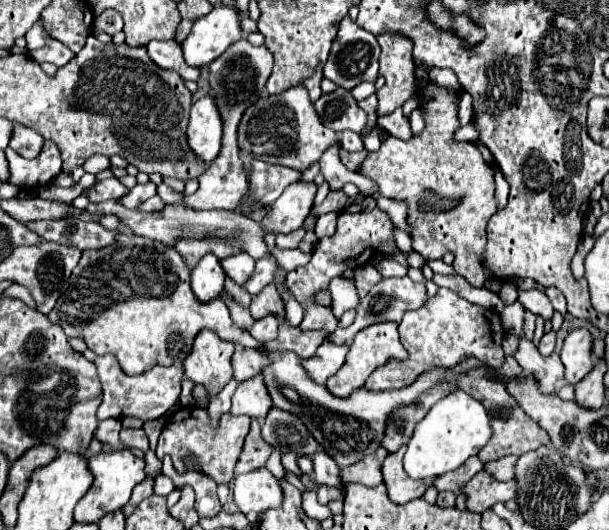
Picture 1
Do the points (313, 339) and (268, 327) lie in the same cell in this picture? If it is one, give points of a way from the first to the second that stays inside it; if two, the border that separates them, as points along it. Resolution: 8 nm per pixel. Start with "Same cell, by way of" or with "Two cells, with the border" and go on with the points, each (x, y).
Two cells, with the border (263, 343), (273, 340), (274, 338), (277, 338), (279, 332), (279, 325), (281, 324), (282, 320)

